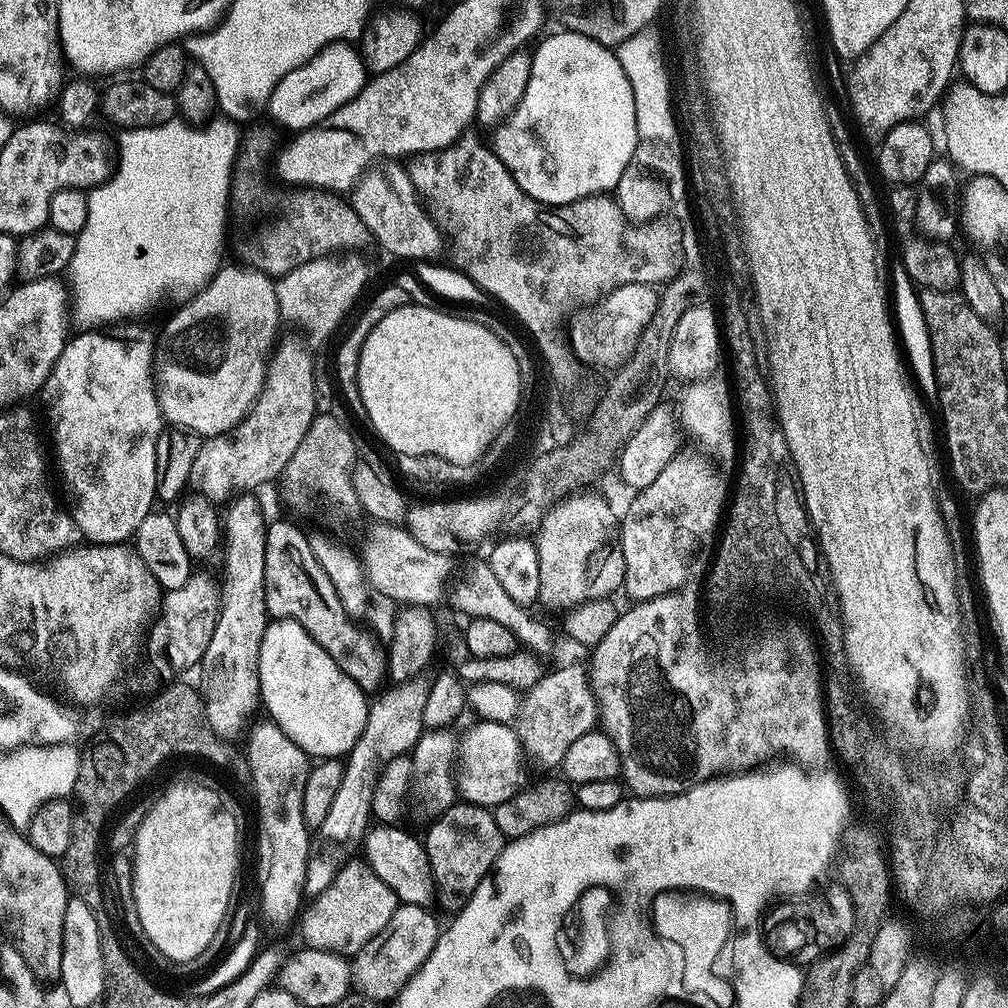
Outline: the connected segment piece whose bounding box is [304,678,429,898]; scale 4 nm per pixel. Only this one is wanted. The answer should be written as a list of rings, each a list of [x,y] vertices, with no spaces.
[[[424,678],[409,680],[405,684],[392,684],[375,697],[377,700],[373,699],[369,703],[366,726],[344,760],[342,786],[338,786],[338,794],[334,797],[322,826],[315,828],[310,840],[305,897],[314,898],[322,894],[322,890],[334,882],[338,870],[342,870],[342,866],[346,866],[361,851],[364,835],[373,819],[374,790],[378,786],[380,775],[390,762],[394,762],[394,758],[409,755],[418,738],[426,731],[422,713],[426,710],[428,686],[429,681]]]

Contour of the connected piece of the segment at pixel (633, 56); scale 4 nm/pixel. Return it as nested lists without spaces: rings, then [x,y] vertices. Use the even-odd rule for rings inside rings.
[[[645,30],[626,38],[615,49],[620,63],[630,84],[634,96],[634,114],[636,115],[636,135],[641,141],[651,142],[657,146],[668,146],[676,136],[676,120],[672,117],[674,104],[670,99],[670,74],[660,61],[660,44],[652,30]]]

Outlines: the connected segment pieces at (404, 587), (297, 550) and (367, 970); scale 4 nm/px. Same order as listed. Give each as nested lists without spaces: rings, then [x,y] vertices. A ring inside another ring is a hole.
[[[384,526],[379,529],[381,532],[368,544],[368,560],[366,556],[366,571],[368,580],[382,594],[386,594],[390,599],[395,600],[400,606],[433,606],[444,596],[444,587],[448,584],[448,575],[452,572],[453,557],[443,556],[434,550],[428,550],[418,542],[407,527],[404,526]]]
[[[288,520],[271,521],[266,530],[264,601],[269,617],[298,622],[298,626],[307,630],[310,638],[338,662],[340,669],[354,678],[359,688],[368,694],[375,693],[386,680],[385,655],[373,637],[346,614],[330,578],[326,578],[326,570],[318,566],[318,558],[314,558],[314,550],[310,550],[305,529]]]
[[[400,904],[390,922],[360,952],[354,956],[354,984],[359,995],[377,1002],[391,1002],[410,982],[410,978],[430,958],[442,931],[427,907],[418,904]]]

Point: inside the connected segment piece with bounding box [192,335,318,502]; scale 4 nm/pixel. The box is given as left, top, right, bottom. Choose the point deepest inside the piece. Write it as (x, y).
(254, 453)

